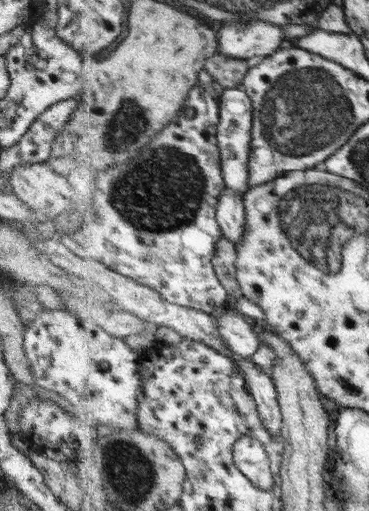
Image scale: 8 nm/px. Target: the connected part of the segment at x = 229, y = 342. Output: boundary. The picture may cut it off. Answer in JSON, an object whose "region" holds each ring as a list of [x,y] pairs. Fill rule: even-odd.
{"region":[[[227,308],[216,313],[223,342],[233,353],[253,357],[262,346],[260,335],[253,329],[254,323],[238,310]]]}

